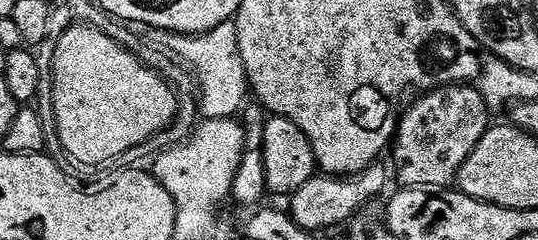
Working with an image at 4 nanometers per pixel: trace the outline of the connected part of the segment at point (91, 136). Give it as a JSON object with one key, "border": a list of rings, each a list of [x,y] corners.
{"border":[[[76,25],[58,36],[55,39],[55,60],[51,68],[55,120],[63,155],[83,167],[103,167],[106,163],[121,158],[123,135],[131,135],[135,131],[137,142],[149,142],[174,121],[175,114],[179,111],[180,96],[158,71],[146,67],[132,51],[127,51],[117,45],[113,37],[105,37],[105,33],[92,27]]]}

